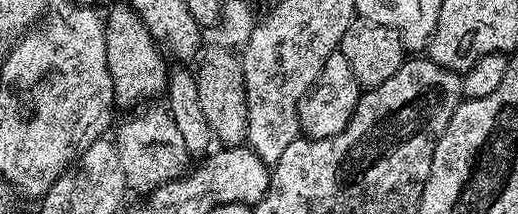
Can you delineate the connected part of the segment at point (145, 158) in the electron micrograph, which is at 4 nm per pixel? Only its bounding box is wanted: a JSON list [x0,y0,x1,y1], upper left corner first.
[113,104,189,196]

